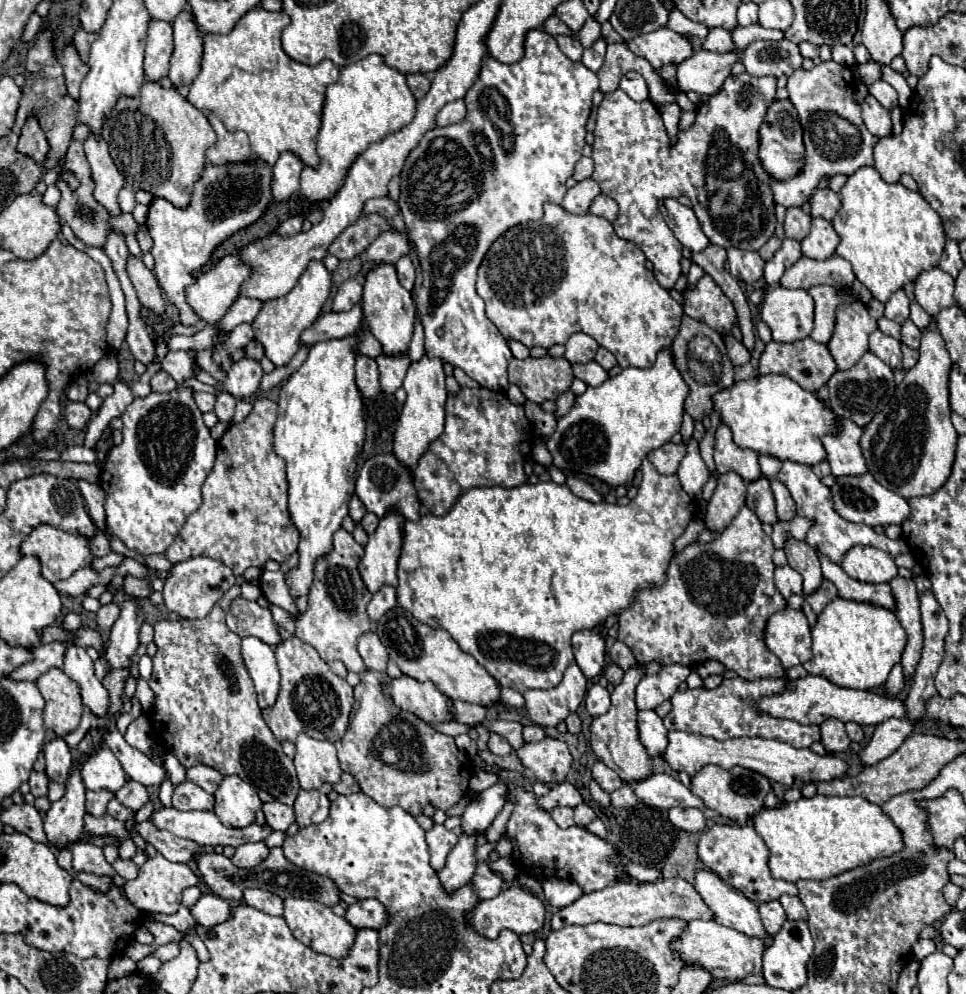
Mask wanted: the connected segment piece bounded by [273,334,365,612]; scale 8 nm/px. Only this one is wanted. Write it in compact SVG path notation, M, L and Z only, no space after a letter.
M357 334L345 336L341 340L317 342L309 348L309 356L301 364L301 368L291 374L291 378L279 392L279 414L275 424L273 448L287 464L289 512L293 524L301 532L299 566L287 574L291 594L295 596L301 612L307 608L307 592L311 586L313 562L333 548L333 534L341 528L341 522L347 516L347 502L355 492L357 456L365 442L365 412L363 412L363 396L355 384L355 358L357 358Z

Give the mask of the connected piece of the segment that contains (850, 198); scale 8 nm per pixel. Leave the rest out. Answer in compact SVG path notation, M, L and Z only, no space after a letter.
M871 166L859 168L847 178L841 188L841 208L831 224L841 238L837 254L851 262L857 280L879 302L887 302L893 292L913 282L919 272L931 270L945 246L941 218L925 198L903 184L883 182Z

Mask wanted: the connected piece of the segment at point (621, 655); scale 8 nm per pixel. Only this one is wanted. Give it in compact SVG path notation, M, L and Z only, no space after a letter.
M617 640L617 642L611 646L609 656L611 656L611 660L613 660L617 666L621 666L623 670L631 668L631 666L637 662L635 656L633 656L633 652L631 652L631 650L627 648L627 644L623 644L621 640Z

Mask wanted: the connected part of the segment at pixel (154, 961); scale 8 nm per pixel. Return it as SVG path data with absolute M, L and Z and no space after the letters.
M145 956L141 962L137 962L137 972L143 976L155 976L159 968L161 968L161 960L155 956Z

